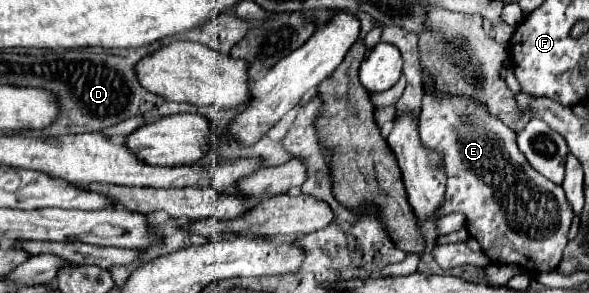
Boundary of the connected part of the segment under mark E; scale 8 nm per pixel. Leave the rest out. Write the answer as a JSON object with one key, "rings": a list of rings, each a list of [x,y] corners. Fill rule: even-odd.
{"rings":[[[431,73],[423,75],[423,105],[419,115],[419,135],[421,143],[443,155],[443,171],[447,173],[447,189],[437,217],[449,213],[463,213],[467,217],[467,231],[473,239],[479,241],[483,253],[491,263],[499,265],[519,265],[525,271],[553,271],[557,269],[563,249],[569,241],[569,227],[573,221],[571,203],[565,197],[561,185],[555,185],[547,177],[541,177],[525,155],[517,147],[517,133],[507,127],[497,115],[489,113],[487,105],[475,97],[465,95],[447,95],[437,97],[435,77]]]}

